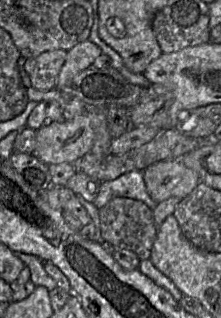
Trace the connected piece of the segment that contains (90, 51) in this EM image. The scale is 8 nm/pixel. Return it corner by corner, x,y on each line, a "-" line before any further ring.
89,40
68,50
55,89
60,91
75,75
91,67
94,60
102,53
102,50

